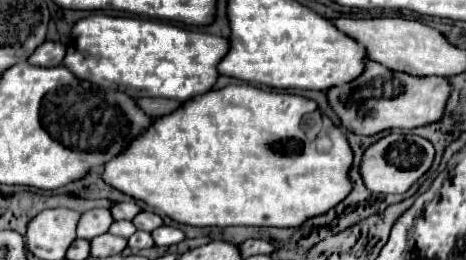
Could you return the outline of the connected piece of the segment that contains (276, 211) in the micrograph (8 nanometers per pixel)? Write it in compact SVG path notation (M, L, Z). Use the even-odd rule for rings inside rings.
M231 84L221 90L209 90L165 116L157 116L131 144L103 164L101 180L145 204L155 212L189 226L301 226L307 218L317 216L339 204L349 192L347 172L353 152L347 138L333 122L321 114L317 104L297 94L267 92L249 84ZM311 130L317 130L311 134Z

